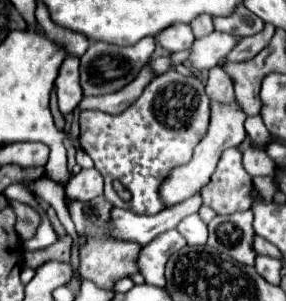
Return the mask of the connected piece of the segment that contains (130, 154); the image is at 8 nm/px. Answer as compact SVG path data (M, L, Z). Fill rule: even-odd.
M175 69L165 71L163 75L157 75L151 79L151 83L145 87L145 91L139 95L139 99L129 105L123 113L119 115L109 115L103 111L81 111L79 123L81 123L81 147L83 151L95 161L95 169L103 175L105 179L105 197L123 209L131 209L133 213L139 215L155 215L163 211L167 205L163 203L159 195L161 183L171 175L171 171L179 165L185 165L193 157L195 145L205 137L207 133L207 121L209 121L209 97L205 93L205 85L199 79L199 75L181 75ZM113 179L119 179L125 189L131 191L133 199L129 203L121 201L117 193L113 191Z

